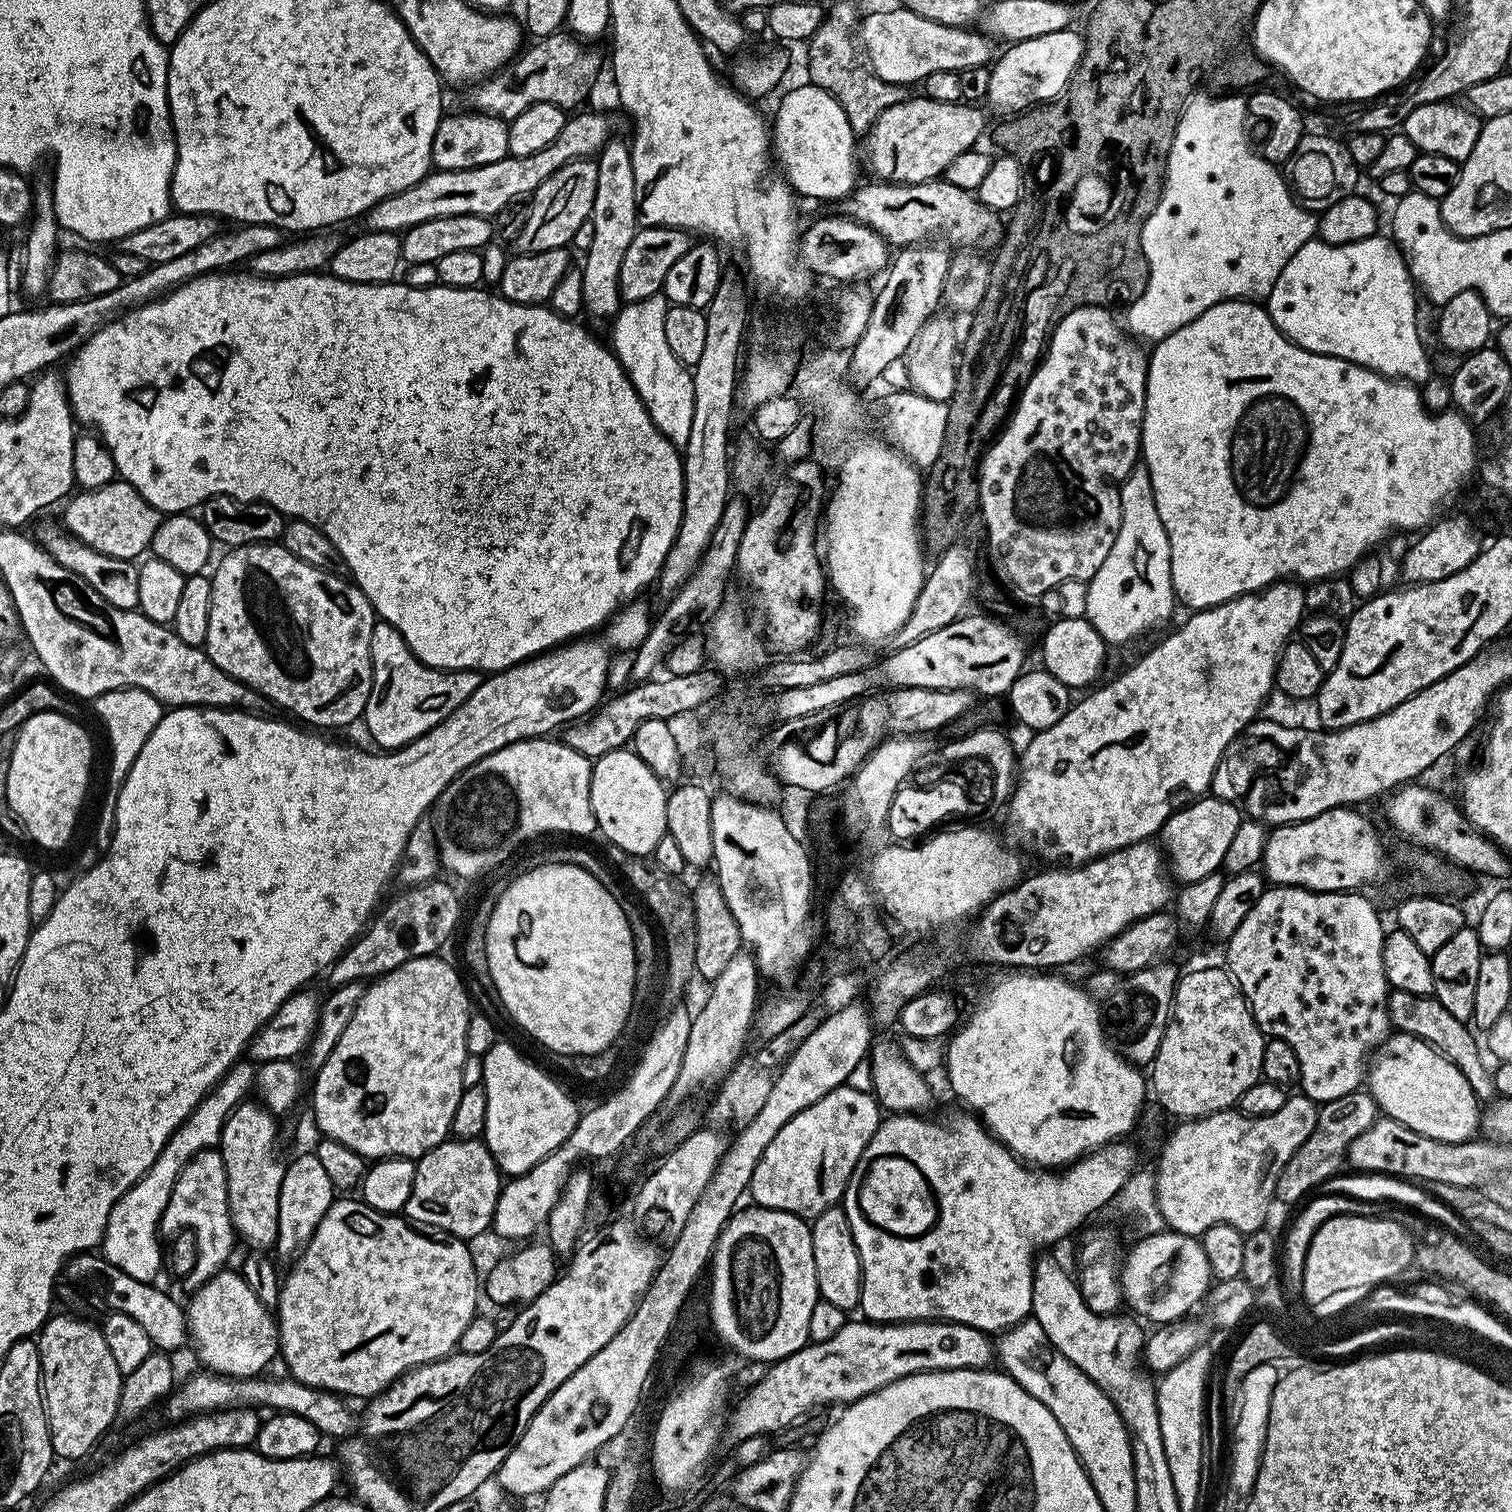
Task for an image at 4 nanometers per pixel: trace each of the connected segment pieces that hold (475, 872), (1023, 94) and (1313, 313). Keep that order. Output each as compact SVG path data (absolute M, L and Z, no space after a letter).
M533 738L507 744L502 750L467 768L455 776L446 786L434 805L434 827L436 845L440 851L440 862L456 876L472 880L484 876L504 864L512 856L512 828L520 840L540 836L543 832L573 832L576 836L588 836L597 831L594 810L590 802L590 782L593 761L553 738Z
M1065 30L1042 34L1042 38L1017 40L1004 52L1004 57L991 65L992 77L987 103L1000 112L1019 114L1041 102L1056 99L1067 89L1076 67L1084 56L1084 38L1079 31Z
M1377 234L1360 242L1337 245L1313 238L1282 268L1266 298L1266 311L1276 328L1302 349L1352 361L1373 369L1380 376L1405 379L1422 386L1431 379L1432 367L1418 332L1416 287L1399 245L1384 236Z

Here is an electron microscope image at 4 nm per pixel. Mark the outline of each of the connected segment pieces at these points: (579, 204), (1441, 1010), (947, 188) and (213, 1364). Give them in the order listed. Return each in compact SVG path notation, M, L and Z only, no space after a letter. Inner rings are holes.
M595 159L571 160L564 164L531 197L528 221L522 226L518 241L519 251L541 252L571 245L575 231L589 220L594 206L594 190L598 186L598 166Z
M1395 990L1389 991L1388 1022L1396 1032L1405 1032L1425 1040L1438 1049L1447 1060L1454 1062L1454 1066L1462 1070L1466 1082L1470 1082L1470 1090L1474 1090L1477 1101L1491 1102L1497 1099L1496 1081L1490 1068L1488 1072L1487 1066L1484 1065L1486 1056L1482 1051L1481 1041L1480 1044L1476 1041L1477 1033L1465 1021L1454 1018L1454 1014L1450 1014L1450 1010L1446 1010L1446 1006L1442 1006L1442 1002L1438 1002L1435 996L1415 996Z
M943 178L924 184L871 183L861 183L849 196L840 199L838 212L847 220L873 228L889 246L919 245L929 239L927 236L945 236L950 243L956 244L952 246L963 246L968 250L980 246L976 244L996 246L1001 243L1001 217L973 193L964 192Z
M225 1270L220 1272L214 1278L207 1280L203 1286L195 1289L195 1291L191 1293L191 1296L192 1301L190 1301L189 1304L187 1302L186 1304L190 1344L191 1347L196 1347L196 1356L201 1360L202 1363L204 1363L201 1365L203 1365L207 1371L214 1372L218 1376L235 1376L237 1378L259 1376L265 1371L264 1367L266 1367L272 1359L277 1359L280 1350L280 1330L278 1327L277 1317L273 1315L270 1309L268 1309L258 1300L258 1296L252 1290L250 1290L250 1286L247 1285L246 1281L244 1281L244 1278L239 1271L234 1270L234 1272L231 1272L231 1270Z

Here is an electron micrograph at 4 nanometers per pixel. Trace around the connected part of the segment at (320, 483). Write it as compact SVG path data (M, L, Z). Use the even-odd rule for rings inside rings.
M225 270L225 271L222 271L222 272L207 272L207 274L206 274L206 275L205 275L205 276L199 276L199 277L198 277L198 278L194 278L194 279L193 279L193 280L188 280L188 281L186 281L186 282L185 282L185 284L180 284L180 285L178 285L178 287L177 287L177 288L174 288L174 289L172 289L172 291L171 291L171 292L169 292L169 293L167 293L167 294L165 294L165 295L163 295L163 296L161 296L161 297L160 297L160 299L158 299L158 300L152 300L152 301L151 301L151 302L149 302L149 303L148 303L148 304L143 304L143 306L141 306L141 308L134 308L134 309L132 309L132 311L131 311L131 312L125 312L125 313L124 313L124 315L123 315L123 317L122 317L122 318L117 318L117 319L115 319L115 320L113 320L113 321L112 321L112 323L110 323L110 324L107 324L107 325L106 325L106 326L102 326L102 330L98 330L98 331L97 331L97 332L96 332L96 333L95 333L95 334L94 334L94 335L93 335L93 336L91 336L91 337L90 337L90 338L89 338L89 340L87 340L87 342L85 342L85 344L84 344L84 345L82 345L82 346L81 346L81 348L78 348L78 349L76 349L76 351L75 351L75 353L74 353L74 355L73 355L73 356L72 356L72 357L71 357L71 360L70 360L70 363L72 363L72 365L70 365L70 366L69 366L69 368L68 368L68 376L67 376L67 372L66 372L66 387L67 387L67 389L68 389L68 398L69 398L69 401L70 401L70 403L71 403L71 405L72 405L72 407L73 407L73 409L74 409L74 412L75 412L75 415L76 415L76 416L77 416L77 417L78 417L78 420L79 420L79 423L80 423L80 420L81 420L81 422L82 422L82 423L84 423L84 424L89 424L89 426L90 426L90 427L92 427L92 428L89 428L89 429L92 429L92 430L95 430L95 431L96 431L96 432L97 432L97 433L98 433L98 435L99 435L99 437L100 437L100 439L101 439L101 440L103 440L103 441L104 441L104 445L106 445L106 447L107 447L107 448L108 448L108 449L109 449L109 450L110 450L110 454L111 454L111 455L112 455L112 457L113 457L113 458L114 458L114 466L115 466L115 467L116 467L116 470L117 470L117 473L118 473L118 476L119 476L119 479L121 479L121 480L124 480L124 481L125 481L125 482L126 482L126 483L128 483L128 484L129 484L129 485L130 485L130 486L134 486L134 490L138 490L138 494L142 494L142 498L143 498L143 499L144 499L144 500L145 500L145 501L146 501L146 502L150 502L150 506L154 506L154 507L155 507L155 508L156 508L156 509L158 509L158 510L159 510L159 512L161 512L161 514L184 514L184 513L187 513L187 512L188 512L188 511L189 511L189 510L196 510L196 509L199 509L199 508L200 508L200 507L201 507L201 505L203 505L203 503L204 503L204 501L206 501L206 500L209 500L209 499L210 499L210 498L211 498L211 496L228 496L228 497L229 497L229 498L231 498L231 499L232 499L232 500L263 500L263 501L264 501L264 503L265 503L265 504L269 504L269 505L270 505L270 506L274 506L274 507L275 507L275 508L276 508L276 509L278 509L278 510L279 510L279 512L283 512L283 513L284 513L284 515L285 515L285 517L288 517L288 518L291 518L291 519L294 519L294 520L305 520L305 521L306 521L306 522L310 522L310 526L318 526L318 530L322 530L322 534L326 534L326 538L330 538L330 542L334 542L334 546L338 546L338 554L342 554L342 558L343 558L343 559L344 559L344 568L345 568L345 569L347 569L347 571L349 571L349 570L350 570L350 571L352 571L352 576L353 576L353 577L352 577L352 576L351 576L351 579L352 579L352 580L353 580L353 581L354 581L354 583L355 583L355 585L356 585L356 587L357 587L357 588L360 588L360 589L362 589L362 590L363 590L363 591L364 591L364 593L365 593L365 594L366 594L366 598L367 598L367 599L368 599L368 601L370 601L370 602L371 602L371 604L372 604L372 611L373 611L373 612L375 612L375 613L376 613L376 615L377 615L377 617L379 617L379 619L380 619L380 620L381 620L381 621L383 621L383 623L385 623L385 624L389 624L389 625L390 625L390 626L394 626L394 630L398 630L398 634L402 634L402 638L403 638L403 639L404 639L404 641L405 641L405 642L406 642L406 646L407 646L407 647L408 647L408 648L409 648L409 649L410 649L410 650L411 650L411 652L413 652L413 654L415 654L415 656L416 656L416 657L418 657L418 659L419 659L419 660L420 660L420 661L422 661L422 663L423 663L423 664L429 664L429 665L430 665L430 666L431 666L431 668L442 668L442 669L444 669L444 671L446 671L446 672L478 672L478 673L481 673L481 674L495 674L495 673L497 673L497 672L505 672L505 671L506 671L506 670L507 670L507 669L508 669L508 668L512 668L512 667L513 667L513 666L514 666L514 665L515 665L515 664L520 664L520 663L522 663L522 661L523 661L523 660L530 660L530 659L532 659L532 657L534 657L534 656L538 656L538 655L540 655L540 653L542 653L542 652L550 652L550 651L552 651L552 649L554 649L554 648L558 648L558 647L560 647L560 645L562 645L562 644L567 644L567 643L569 643L569 642L571 642L571 641L573 641L573 640L575 640L575 639L577 639L577 638L584 638L584 637L587 637L587 636L588 636L588 635L589 635L589 634L592 634L592 633L595 633L595 632L592 632L592 631L594 631L594 630L595 630L595 628L597 628L597 630L600 630L600 629L603 629L603 628L604 628L604 627L605 627L605 625L607 625L607 623L608 623L608 621L609 621L609 620L611 620L611 619L612 619L612 617L613 617L613 616L615 616L615 615L616 615L616 613L617 613L617 611L618 611L618 609L619 609L619 608L620 608L620 607L621 607L621 606L627 606L627 605L629 605L629 604L631 604L631 603L633 603L633 601L635 601L635 600L636 600L636 599L637 599L637 597L639 597L639 596L636 596L636 595L638 595L638 594L639 594L639 592L640 592L640 591L642 591L642 590L643 590L643 588L648 588L648 587L650 587L650 586L651 586L651 584L652 584L652 587L653 587L653 585L655 585L655 584L656 584L656 583L657 583L657 580L658 580L658 577L659 577L659 575L660 575L660 567L661 567L661 566L663 566L663 565L664 565L664 559L665 559L665 558L666 558L666 554L667 554L667 553L668 553L668 551L669 551L669 550L670 550L670 546L671 546L671 545L672 545L672 543L674 543L674 542L675 542L675 541L676 541L676 535L677 535L677 534L678 534L678 526L679 526L679 525L680 525L680 519L681 519L681 518L682 518L682 510L683 510L683 509L684 509L684 461L683 461L683 459L682 459L682 452L681 452L681 449L680 449L680 448L679 448L679 447L677 447L677 445L675 445L675 444L671 444L671 442L669 442L669 440L668 440L668 439L666 439L666 438L665 438L665 437L664 437L664 435L662 435L662 433L660 433L660 432L659 432L659 431L658 431L658 429L656 429L656 427L655 427L655 426L654 426L654 422L653 422L653 421L652 421L652 419L651 419L651 418L650 418L650 414L649 414L649 413L648 413L648 411L647 411L647 410L646 410L646 406L645 406L645 405L644 405L644 403L643 403L643 402L642 402L642 401L641 401L641 400L640 400L640 399L639 399L639 398L638 398L638 394L637 394L637 393L636 393L636 391L635 391L635 390L634 390L634 386L633 386L633 385L632 385L632 383L631 383L631 382L630 382L630 378L629 378L629 377L628 377L628 372L627 372L627 371L626 371L626 369L624 369L624 368L623 368L623 367L622 367L622 365L620 365L620 359L618 359L618 358L617 358L617 357L616 357L616 354L615 354L615 352L613 352L613 351L612 351L612 349L611 349L611 347L609 347L609 345L608 345L608 344L607 344L607 343L605 343L605 341L604 341L604 344L603 344L603 342L602 342L602 341L600 341L600 340L599 340L599 338L598 338L598 337L596 337L596 336L595 336L595 334L594 334L594 333L592 333L592 332L587 332L587 330L586 330L586 329L584 329L584 328L583 328L583 326L582 326L582 325L580 325L580 324L576 324L576 323L580 323L580 322L577 322L577 321L576 321L576 320L575 320L575 319L572 319L572 318L565 318L565 317L562 317L562 316L560 316L560 315L559 315L559 314L557 314L557 312L553 312L553 311L552 311L552 309L551 309L551 307L548 307L548 306L541 306L541 305L538 305L538 304L511 304L511 302L510 302L510 301L509 301L509 300L506 300L506 299L504 299L504 297L503 297L503 296L501 296L501 295L499 295L499 294L493 294L493 296L491 296L491 294L490 294L490 293L488 293L488 292L483 292L483 290L484 290L484 291L488 291L488 290L485 290L485 289L484 289L484 288L483 288L483 287L480 287L480 286L477 286L477 287L475 287L475 288L447 288L447 287L446 287L446 285L445 285L445 284L441 284L441 283L437 283L437 285L436 285L436 287L434 287L434 288L411 288L411 287L410 287L410 285L408 285L408 284L405 284L405 283L403 283L403 282L385 282L385 283L382 283L382 284L355 284L355 283L354 283L354 282L346 282L346 281L345 281L345 280L343 280L343 279L342 279L342 278L338 278L338 277L337 277L337 276L334 276L334 275L331 275L331 274L325 274L325 273L324 273L324 272L323 272L323 271L315 271L315 272L306 272L306 273L298 273L298 274L297 274L297 275L296 275L296 276L284 276L284 277L278 277L278 278L276 278L276 279L268 279L268 278L267 278L267 276L257 276L257 275L253 275L253 274L245 274L245 275L246 275L246 276L239 276L239 274L238 274L238 273L239 273L239 271L236 271L236 270Z

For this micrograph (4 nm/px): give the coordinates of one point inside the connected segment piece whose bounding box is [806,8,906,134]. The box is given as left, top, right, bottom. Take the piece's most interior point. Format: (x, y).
(832, 65)

